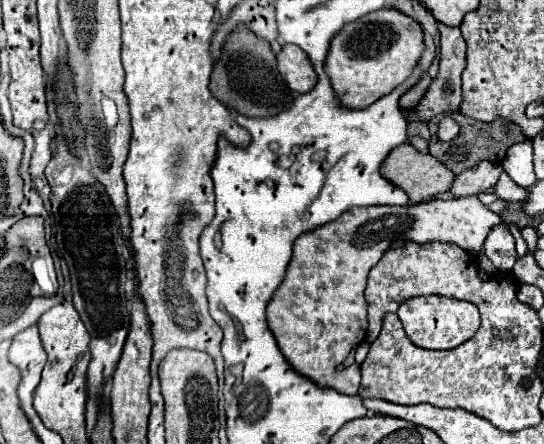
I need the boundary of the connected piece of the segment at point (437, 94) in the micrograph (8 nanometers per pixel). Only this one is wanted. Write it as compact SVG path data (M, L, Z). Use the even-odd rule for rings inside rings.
M438 23L440 29L440 71L438 77L432 81L432 85L428 87L426 95L422 97L422 101L418 103L416 111L408 117L408 121L430 121L430 117L438 115L438 113L452 113L458 111L458 103L462 97L462 89L460 89L460 75L464 71L464 55L466 55L466 41L462 37L460 27L448 27Z

